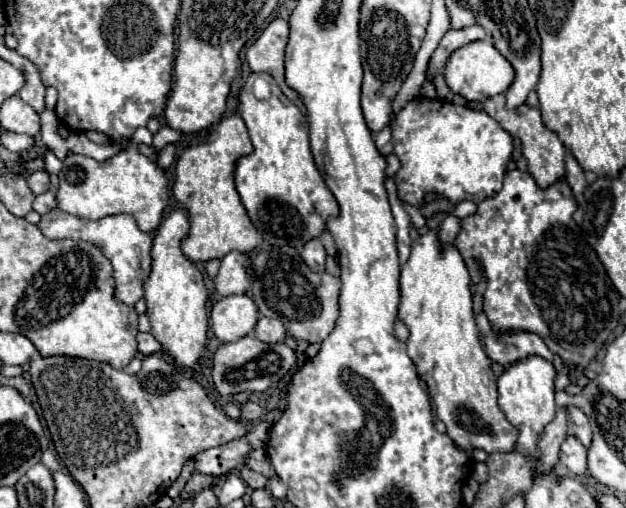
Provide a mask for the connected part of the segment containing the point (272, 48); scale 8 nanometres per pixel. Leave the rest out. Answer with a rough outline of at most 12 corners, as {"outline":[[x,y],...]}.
{"outline":[[275,18],[247,48],[251,72],[269,72],[285,96],[284,56],[289,24]]}

